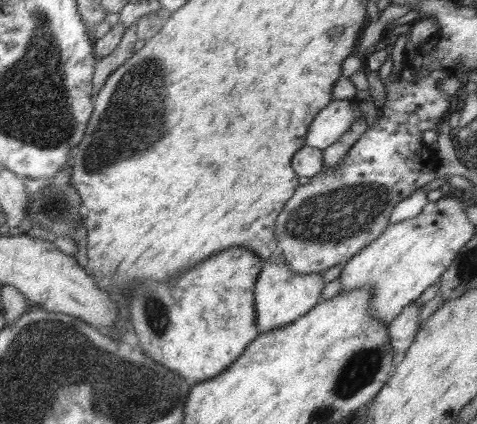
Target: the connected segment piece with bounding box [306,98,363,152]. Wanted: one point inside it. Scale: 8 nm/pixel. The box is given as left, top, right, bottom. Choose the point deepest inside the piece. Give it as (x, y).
(335, 118)

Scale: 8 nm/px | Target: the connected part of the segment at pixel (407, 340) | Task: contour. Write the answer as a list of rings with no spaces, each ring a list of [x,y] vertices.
[[[413,300],[413,302],[405,304],[399,314],[387,323],[387,336],[389,336],[389,346],[393,350],[395,363],[407,352],[407,348],[417,334],[421,306]]]

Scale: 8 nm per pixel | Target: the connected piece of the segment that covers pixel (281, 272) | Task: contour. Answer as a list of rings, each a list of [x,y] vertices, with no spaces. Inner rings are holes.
[[[280,251],[269,256],[260,266],[259,275],[254,280],[255,318],[259,334],[291,324],[321,300],[319,296],[325,284],[322,274],[292,274],[290,269]]]

